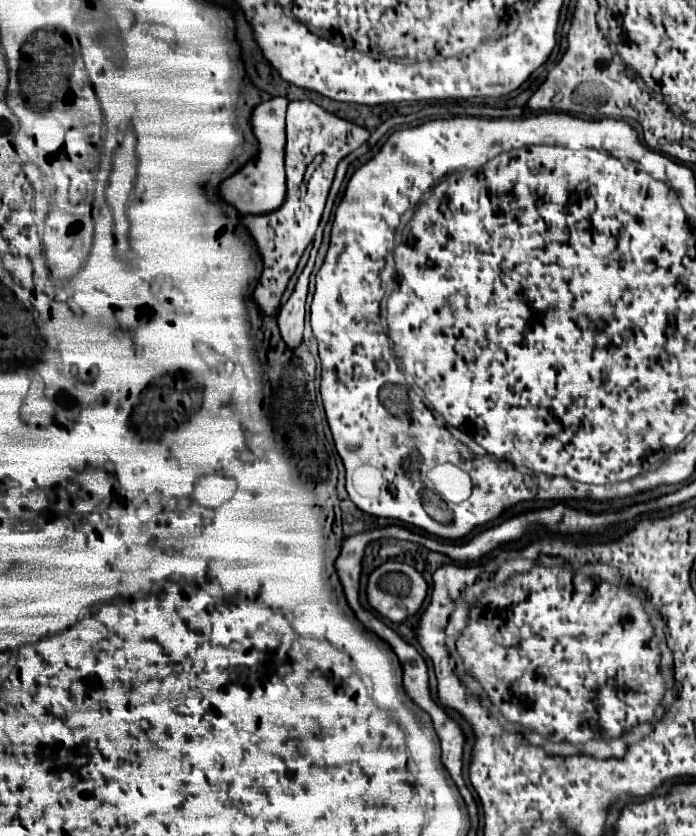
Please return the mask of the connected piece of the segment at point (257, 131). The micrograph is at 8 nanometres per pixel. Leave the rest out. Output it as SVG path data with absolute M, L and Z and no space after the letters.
M273 97L261 105L257 105L251 113L251 129L259 143L259 153L255 159L247 161L237 173L227 177L219 185L219 195L229 205L233 205L239 213L269 213L279 209L285 199L285 171L283 171L283 155L285 155L285 97Z

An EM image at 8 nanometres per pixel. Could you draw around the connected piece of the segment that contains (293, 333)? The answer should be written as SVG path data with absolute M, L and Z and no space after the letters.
M313 261L299 275L299 281L295 285L295 291L293 291L291 299L281 307L279 317L277 317L277 325L279 325L281 337L283 337L283 341L287 343L289 349L295 349L295 345L299 345L301 339L303 339L305 297L307 297L307 283L309 283L311 269L313 269Z

